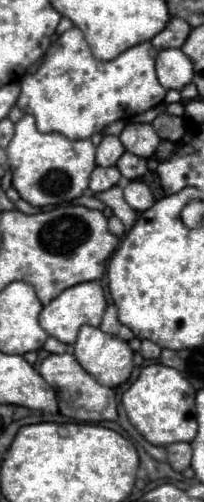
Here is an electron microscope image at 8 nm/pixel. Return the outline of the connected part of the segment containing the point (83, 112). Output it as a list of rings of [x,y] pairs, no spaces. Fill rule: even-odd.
[[[72,27],[50,45],[38,71],[34,75],[26,75],[20,81],[22,91],[18,97],[18,107],[36,119],[36,127],[40,133],[56,131],[56,133],[66,135],[68,139],[88,139],[94,133],[102,133],[104,127],[116,123],[118,119],[126,119],[128,115],[132,117],[132,115],[146,113],[148,109],[164,101],[168,91],[162,89],[162,85],[156,79],[156,71],[154,71],[156,55],[158,51],[146,41],[146,43],[126,49],[112,61],[98,61],[90,53],[90,47],[84,41],[82,31],[78,27]]]

